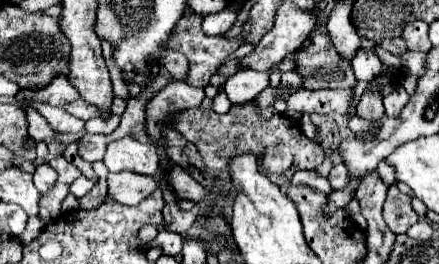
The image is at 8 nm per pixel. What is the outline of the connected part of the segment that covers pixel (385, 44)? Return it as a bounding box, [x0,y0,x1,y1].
[380,38,406,54]

